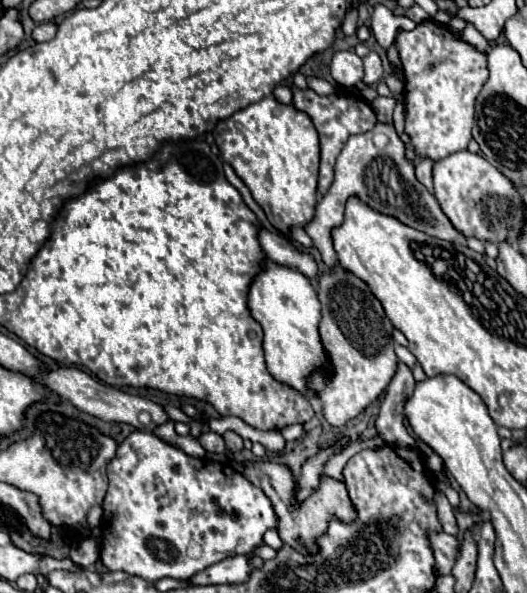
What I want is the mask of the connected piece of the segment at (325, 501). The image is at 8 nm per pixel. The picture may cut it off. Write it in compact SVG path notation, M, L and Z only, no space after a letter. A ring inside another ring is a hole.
M258 462L244 468L244 476L250 482L260 482L260 488L270 498L276 514L278 514L278 534L284 544L298 550L300 554L318 554L318 538L326 534L326 526L332 520L340 522L354 522L358 514L354 514L354 504L350 502L348 490L344 482L338 482L334 478L322 478L320 488L300 504L300 508L294 502L294 476L288 466L280 466L274 462Z

